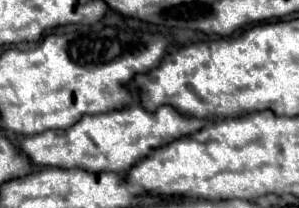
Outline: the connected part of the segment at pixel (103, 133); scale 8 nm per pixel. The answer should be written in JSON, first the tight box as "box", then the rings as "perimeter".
{"box":[21,103,201,173],"perimeter":[[[133,103],[111,113],[83,115],[69,129],[49,129],[39,135],[21,137],[21,149],[25,149],[25,157],[29,157],[33,165],[41,167],[89,169],[89,173],[113,169],[113,173],[127,173],[129,167],[143,159],[153,147],[161,147],[177,137],[195,133],[201,127],[201,119],[185,117],[169,105],[163,105],[155,113],[149,113],[141,105]]]}

